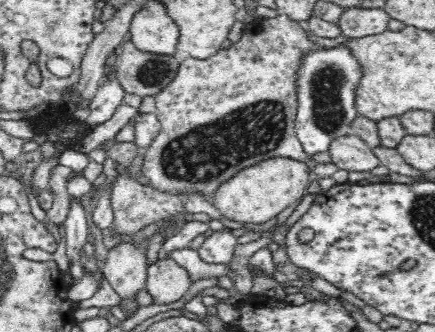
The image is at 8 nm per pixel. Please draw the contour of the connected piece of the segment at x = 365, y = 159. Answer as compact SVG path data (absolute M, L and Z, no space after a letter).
M353 133L335 137L329 143L327 151L338 169L371 171L373 167L380 165L379 158L373 153L371 146Z

